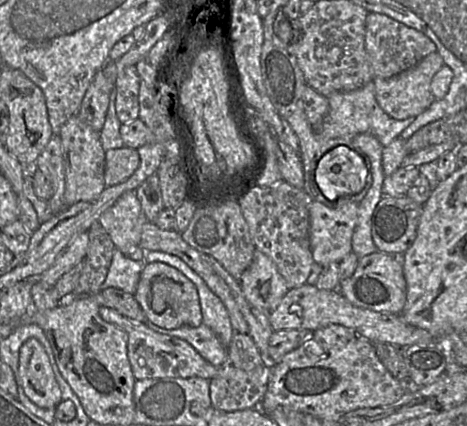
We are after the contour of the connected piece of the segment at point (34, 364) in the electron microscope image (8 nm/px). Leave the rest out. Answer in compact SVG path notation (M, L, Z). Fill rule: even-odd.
M28 339L19 350L17 383L24 395L40 408L55 408L62 393L42 344Z

